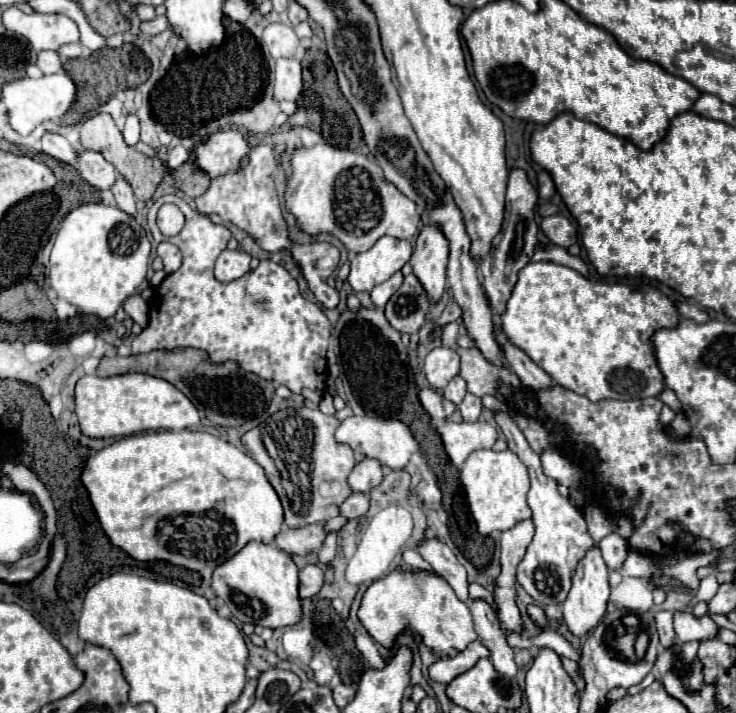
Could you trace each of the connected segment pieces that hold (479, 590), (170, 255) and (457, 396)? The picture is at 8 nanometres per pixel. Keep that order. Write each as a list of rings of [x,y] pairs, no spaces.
[[[476,583],[469,584],[469,596],[471,599],[482,599],[485,600],[491,608],[495,611],[495,603],[492,592],[486,590],[485,588],[481,587]]]
[[[170,241],[158,245],[158,257],[164,261],[164,273],[170,275],[180,269],[180,249]]]
[[[454,377],[454,379],[446,385],[446,389],[442,391],[442,395],[444,395],[448,401],[460,405],[462,399],[464,399],[464,395],[466,395],[466,381],[464,381],[462,377]]]

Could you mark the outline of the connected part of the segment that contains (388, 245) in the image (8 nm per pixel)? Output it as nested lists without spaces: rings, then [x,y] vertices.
[[[384,237],[378,239],[370,251],[358,253],[350,259],[348,283],[354,291],[372,291],[372,287],[390,279],[400,271],[412,255],[408,241]]]

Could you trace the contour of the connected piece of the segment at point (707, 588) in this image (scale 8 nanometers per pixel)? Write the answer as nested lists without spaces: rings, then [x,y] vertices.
[[[706,577],[700,581],[700,587],[685,611],[692,612],[695,605],[700,601],[709,602],[716,595],[719,583],[714,577]]]

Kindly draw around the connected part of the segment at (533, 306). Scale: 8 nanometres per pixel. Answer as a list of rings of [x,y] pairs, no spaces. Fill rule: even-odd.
[[[538,261],[538,263],[528,263],[526,267],[520,269],[518,273],[518,281],[510,293],[510,299],[506,301],[506,311],[500,315],[500,329],[502,333],[506,335],[508,343],[512,343],[514,347],[522,349],[540,369],[544,369],[560,387],[564,389],[570,389],[578,395],[584,395],[588,397],[590,401],[600,401],[600,399],[644,399],[644,397],[656,397],[660,395],[660,391],[664,389],[664,377],[656,365],[656,359],[654,359],[654,351],[650,347],[650,337],[654,331],[658,329],[664,329],[664,327],[674,327],[676,323],[680,321],[680,315],[674,307],[674,303],[664,295],[660,293],[656,287],[646,288],[645,291],[638,291],[630,289],[630,286],[620,283],[602,283],[602,281],[588,281],[586,277],[582,277],[580,273],[576,273],[574,269],[570,267],[564,267],[564,265],[556,265],[556,263],[550,263],[550,261]]]

